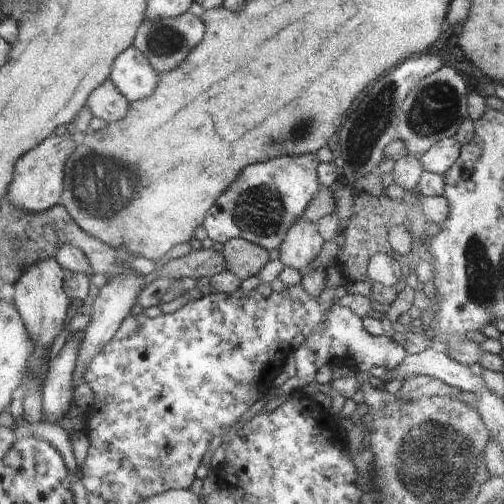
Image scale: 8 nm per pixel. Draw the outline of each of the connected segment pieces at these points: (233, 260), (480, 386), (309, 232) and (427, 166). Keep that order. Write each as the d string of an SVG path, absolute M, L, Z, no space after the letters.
M237 238L225 244L225 255L230 271L242 280L256 276L270 262L269 251L265 247Z
M438 347L427 348L419 353L407 353L402 364L389 370L384 382L399 379L404 381L412 376L430 376L448 383L459 390L478 392L485 389L485 380L474 374L469 366L450 358Z
M303 216L288 230L288 236L279 246L279 259L285 267L296 268L303 276L320 256L324 242L317 224L304 220Z
M455 136L435 142L421 155L423 170L444 175L456 164L461 154L461 145Z

